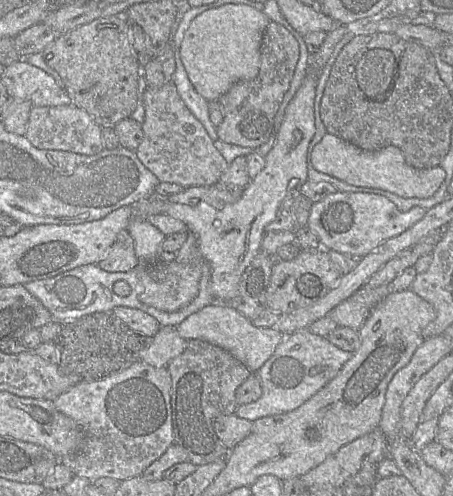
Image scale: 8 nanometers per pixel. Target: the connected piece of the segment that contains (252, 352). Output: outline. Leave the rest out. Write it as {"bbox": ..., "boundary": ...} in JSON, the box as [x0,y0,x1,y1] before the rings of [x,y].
{"bbox":[176,301,285,373],"boundary":[[[217,301],[191,314],[176,328],[179,336],[187,341],[204,340],[226,350],[252,373],[257,372],[262,367],[285,337],[276,328],[254,326],[249,319],[228,303]]]}

